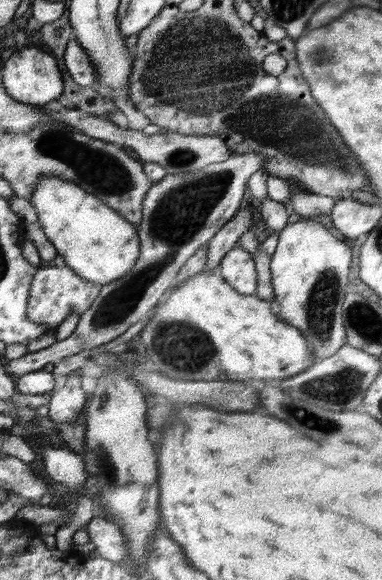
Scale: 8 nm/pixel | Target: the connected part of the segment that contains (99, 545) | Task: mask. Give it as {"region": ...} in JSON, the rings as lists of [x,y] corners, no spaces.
{"region":[[[94,516],[85,526],[90,542],[95,544],[94,555],[109,561],[122,564],[127,560],[127,544],[121,528],[116,523],[104,517]]]}

